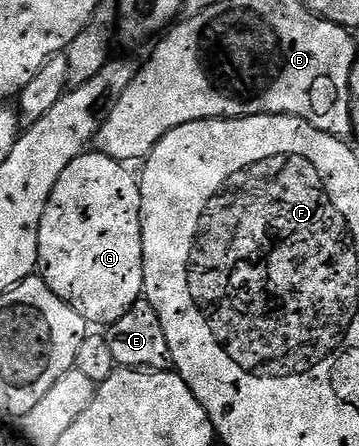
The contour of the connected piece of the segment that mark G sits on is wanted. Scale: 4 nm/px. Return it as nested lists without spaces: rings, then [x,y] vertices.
[[[86,152],[79,155],[67,168],[63,168],[63,176],[59,176],[59,184],[55,184],[55,192],[51,192],[51,200],[47,200],[47,208],[43,212],[43,220],[39,224],[39,248],[37,249],[37,265],[40,267],[40,277],[45,279],[47,288],[55,292],[79,316],[85,318],[86,323],[95,325],[97,328],[107,328],[119,316],[126,314],[134,304],[142,301],[145,281],[143,280],[143,236],[141,235],[141,183],[132,174],[132,169],[126,168],[122,163],[116,162],[106,154],[100,152]]]

